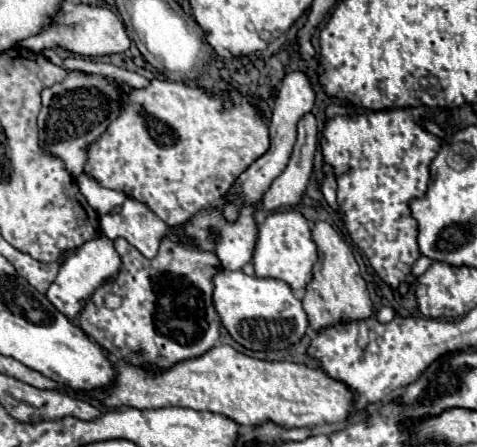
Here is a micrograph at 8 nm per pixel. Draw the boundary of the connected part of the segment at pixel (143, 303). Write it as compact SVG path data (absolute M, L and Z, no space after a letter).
M115 238L113 244L121 254L121 272L113 282L95 290L93 298L79 314L79 326L113 358L145 368L149 374L169 370L177 362L197 358L211 350L219 340L219 316L211 302L213 272L221 270L217 256L213 256L213 252L201 252L189 244L175 244L167 238L161 240L159 254L153 260L141 256L141 252L123 238Z

